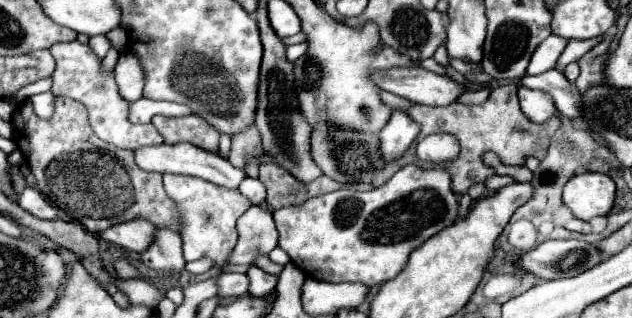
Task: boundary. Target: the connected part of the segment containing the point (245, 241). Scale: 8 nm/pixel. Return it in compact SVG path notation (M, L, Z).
M250 207L238 219L238 243L230 257L232 263L252 265L256 257L268 255L278 243L278 231L272 221L272 213L260 207Z

